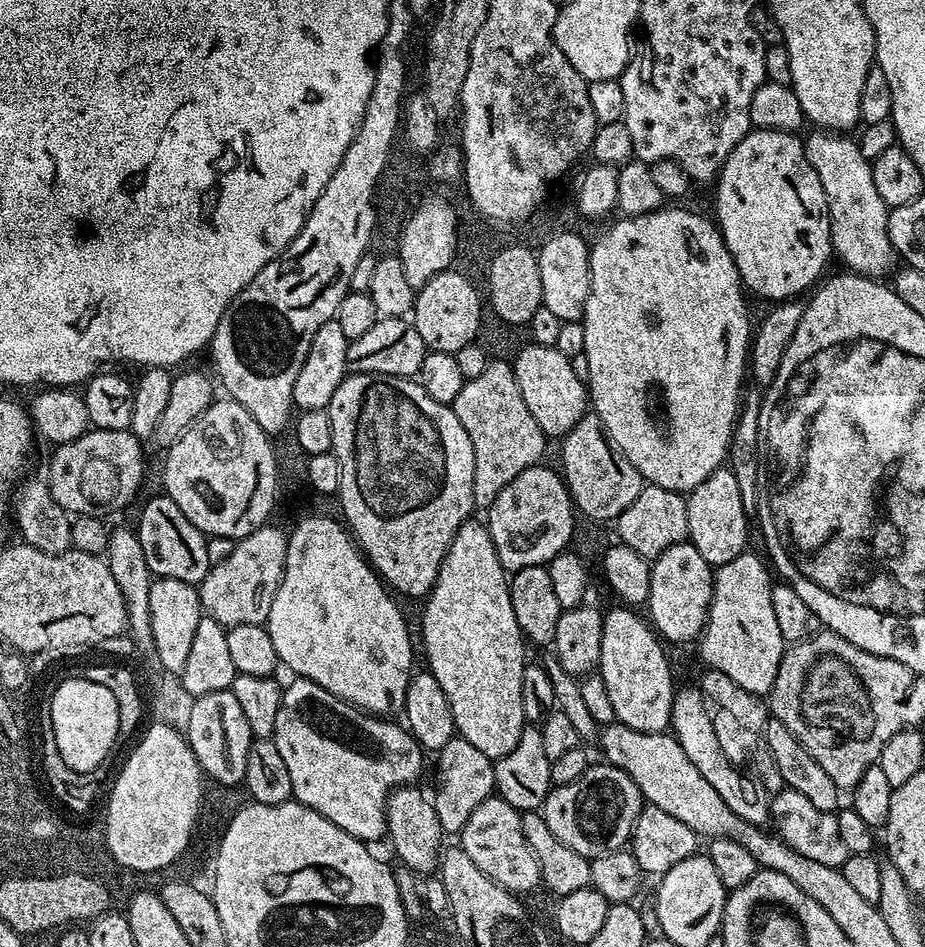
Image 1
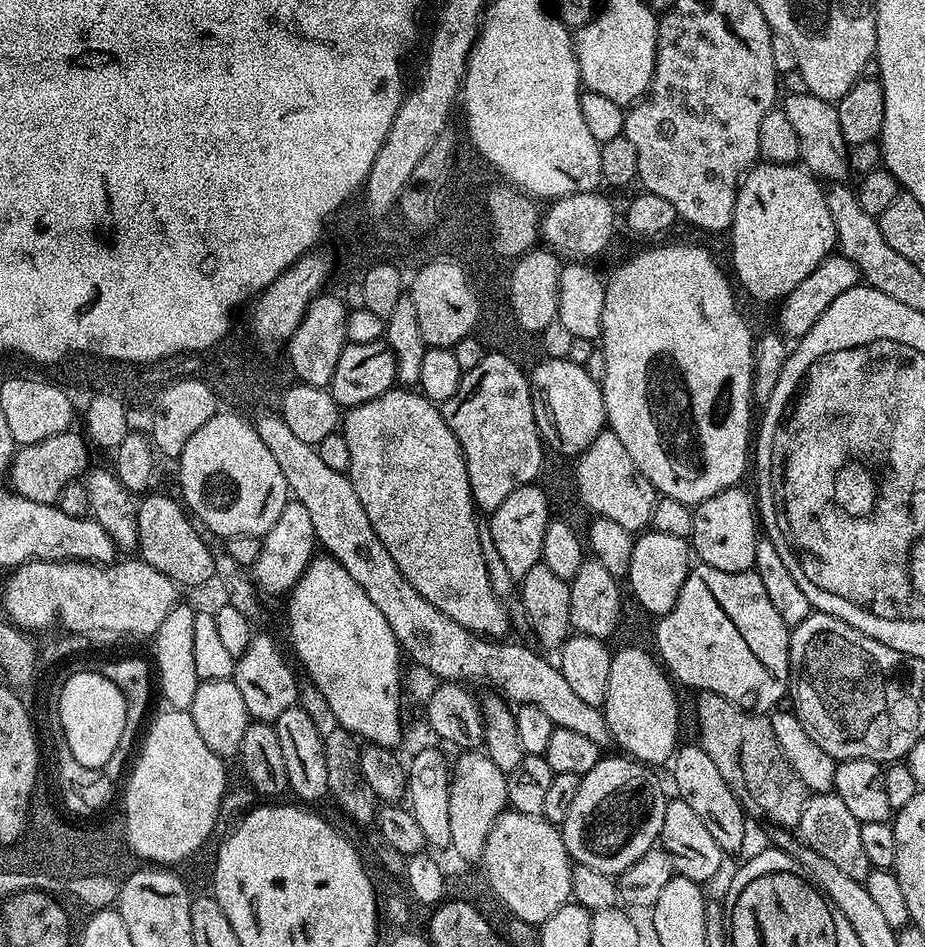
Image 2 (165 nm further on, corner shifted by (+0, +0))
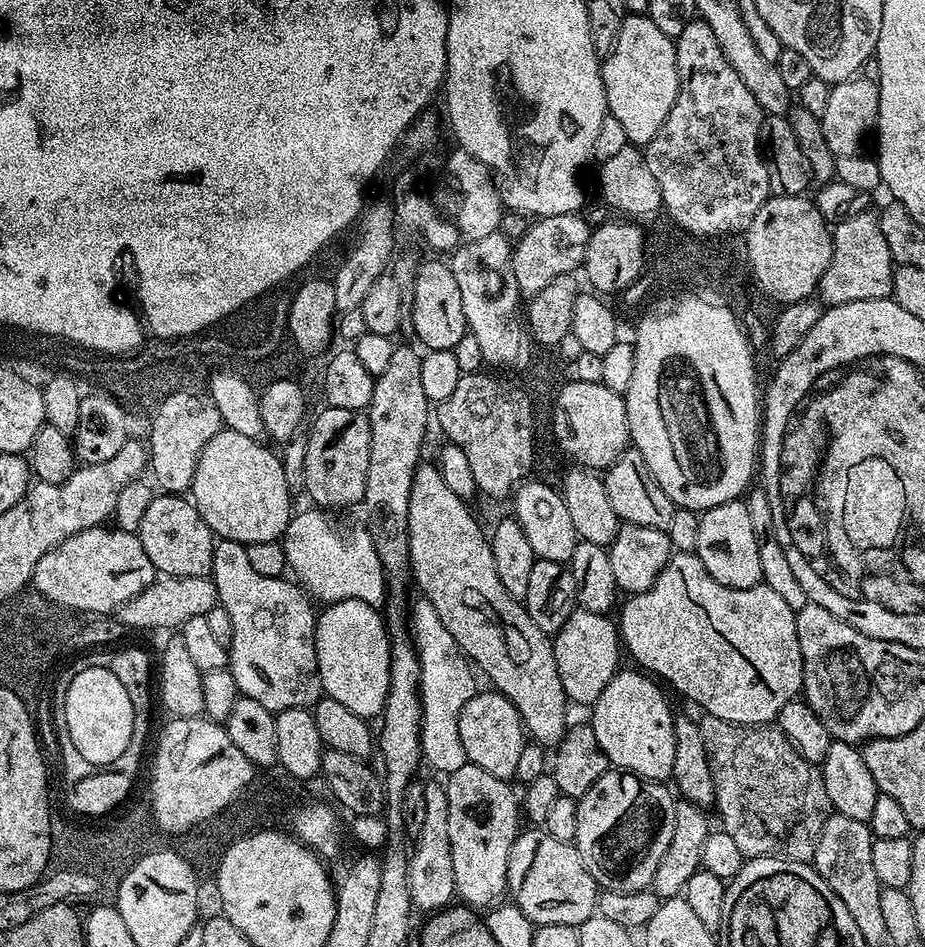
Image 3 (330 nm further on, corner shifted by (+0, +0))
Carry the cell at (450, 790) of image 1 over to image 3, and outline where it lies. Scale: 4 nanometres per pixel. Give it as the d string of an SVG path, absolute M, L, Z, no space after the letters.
M463 764L458 770L447 773L446 787L448 790L448 821L450 822L450 854L452 855L452 865L454 866L454 882L456 883L456 896L459 897L465 905L468 906L480 906L476 904L488 904L492 906L501 899L500 895L505 895L508 886L508 863L510 862L510 850L514 846L516 837L518 835L518 829L521 827L520 816L522 820L522 808L518 803L518 796L512 793L513 785L507 780L499 780L494 778L494 774L490 774L486 770L482 770L476 764Z

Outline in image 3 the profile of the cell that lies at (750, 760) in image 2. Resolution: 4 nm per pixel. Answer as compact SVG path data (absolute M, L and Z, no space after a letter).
M707 714L701 715L701 717L699 717L698 723L702 730L702 742L706 742L710 774L714 778L714 794L716 795L714 808L715 811L720 811L720 820L724 823L721 824L722 830L726 834L730 834L730 838L734 838L734 843L738 846L738 850L746 858L754 856L780 856L784 860L811 861L824 820L830 815L830 805L821 769L815 763L807 761L806 758L800 756L798 749L791 743L780 727L772 724L735 724L734 722L726 722L722 718L714 718Z

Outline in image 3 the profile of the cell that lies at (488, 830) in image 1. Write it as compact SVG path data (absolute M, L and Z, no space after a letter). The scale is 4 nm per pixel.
M536 826L529 829L517 835L510 850L507 891L510 896L512 892L511 899L536 926L585 924L596 912L598 885L590 870L586 870L575 843L558 842L558 838Z

